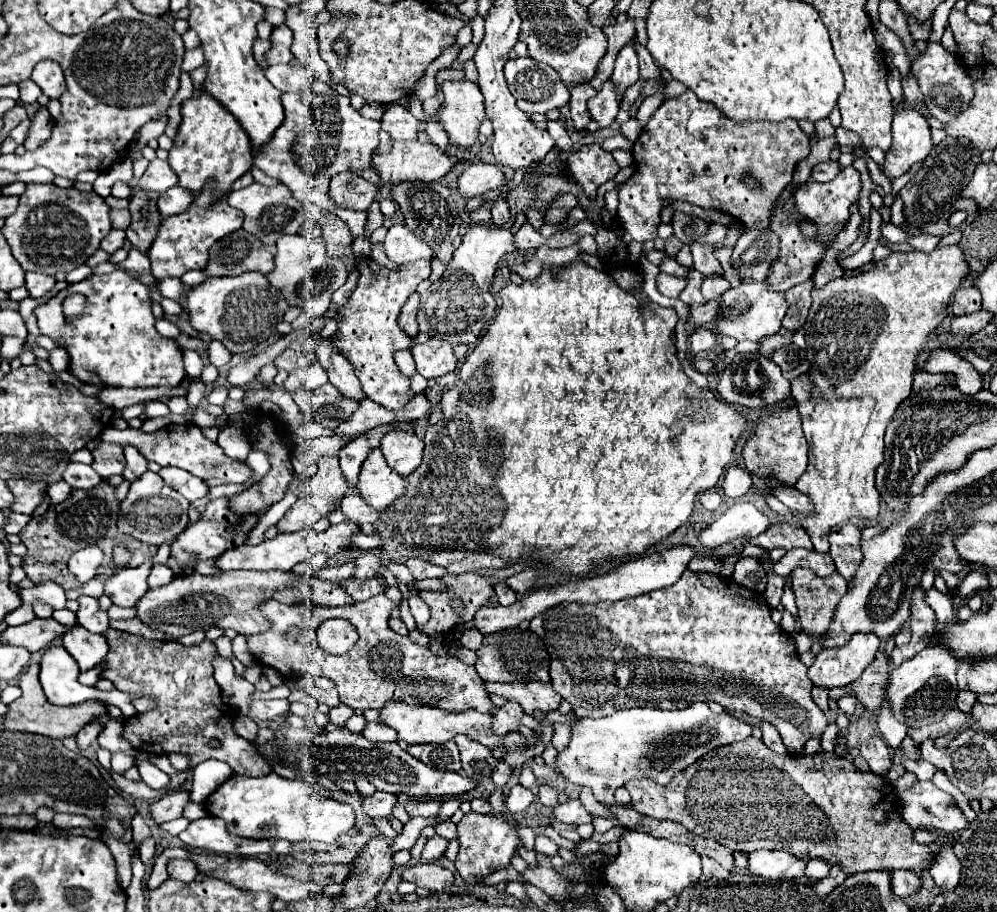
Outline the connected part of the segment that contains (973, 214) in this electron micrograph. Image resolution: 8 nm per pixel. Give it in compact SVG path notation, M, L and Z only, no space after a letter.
M959 198L955 204L953 204L953 208L951 208L951 212L953 210L965 210L967 212L967 222L973 222L975 218L977 218L977 204L971 200L971 198Z

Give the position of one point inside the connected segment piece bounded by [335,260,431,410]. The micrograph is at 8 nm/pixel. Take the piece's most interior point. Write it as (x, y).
(369, 335)

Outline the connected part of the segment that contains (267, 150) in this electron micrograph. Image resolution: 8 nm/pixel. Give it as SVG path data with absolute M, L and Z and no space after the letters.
M313 80L313 90L285 92L281 96L281 104L285 110L285 120L273 132L273 138L255 154L255 166L267 176L285 182L303 204L317 204L331 210L349 226L349 232L355 238L361 236L365 232L363 228L367 214L333 206L333 202L327 198L327 188L331 176L337 172L369 168L369 154L379 144L381 124L377 120L363 118L351 108L347 96L337 94L333 88L325 86L325 82L317 80Z

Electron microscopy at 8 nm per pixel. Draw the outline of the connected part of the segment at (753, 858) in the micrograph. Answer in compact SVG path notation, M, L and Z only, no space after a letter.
M755 850L749 854L751 874L769 880L795 880L805 876L807 860L795 858L785 850Z

